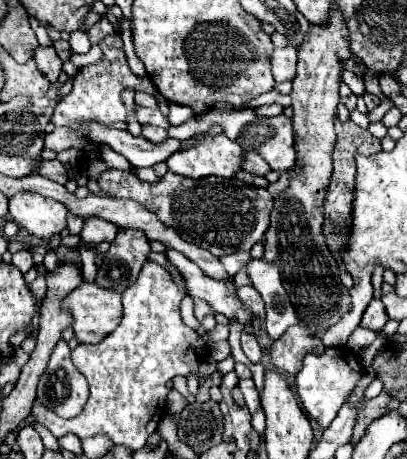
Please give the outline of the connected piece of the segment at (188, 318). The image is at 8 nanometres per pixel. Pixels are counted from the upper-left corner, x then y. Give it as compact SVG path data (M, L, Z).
M185 296L185 298L183 298L183 302L181 302L180 305L180 312L183 322L190 328L197 330L199 322L197 322L194 315L194 301L191 296Z

